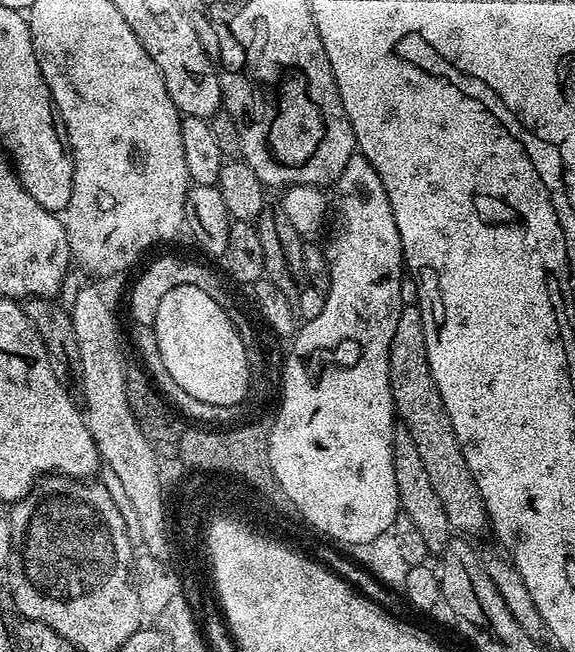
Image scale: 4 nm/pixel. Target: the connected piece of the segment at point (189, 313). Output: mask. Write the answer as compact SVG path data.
M197 284L170 290L158 305L154 327L162 362L166 362L170 378L174 378L186 394L198 398L198 402L206 402L211 408L240 406L244 395L250 392L246 350L227 311L222 310L206 290Z

